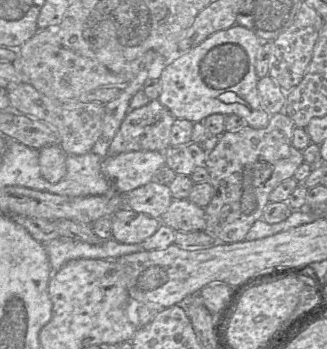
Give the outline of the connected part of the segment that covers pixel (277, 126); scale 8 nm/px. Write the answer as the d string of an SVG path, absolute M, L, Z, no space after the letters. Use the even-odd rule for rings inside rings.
M280 112L270 116L265 128L254 129L248 125L234 130L225 131L215 148L208 153L205 166L209 172L209 183L214 189L211 202L204 209L206 215L205 232L216 243L237 243L245 240L253 224L262 218L265 207L270 203L270 193L283 181L293 178L297 169L304 163L303 154L292 145L293 121Z

